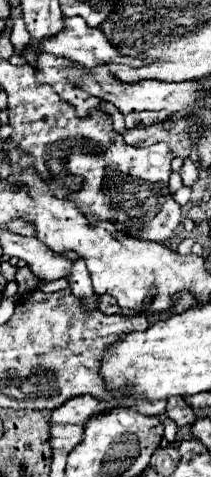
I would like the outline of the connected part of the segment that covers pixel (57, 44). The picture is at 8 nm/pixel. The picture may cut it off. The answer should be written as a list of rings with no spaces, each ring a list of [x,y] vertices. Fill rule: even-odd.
[[[66,18],[66,30],[54,38],[48,38],[48,42],[30,42],[28,48],[42,50],[54,56],[70,58],[78,64],[84,64],[86,68],[96,68],[102,64],[128,64],[136,66],[136,60],[130,56],[120,54],[100,30],[94,30],[82,22],[82,18]]]

